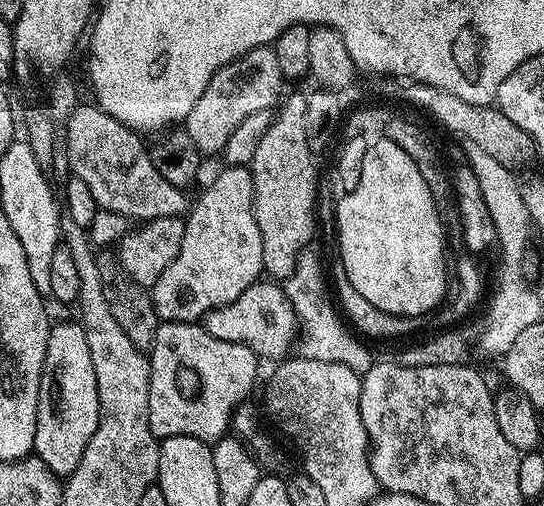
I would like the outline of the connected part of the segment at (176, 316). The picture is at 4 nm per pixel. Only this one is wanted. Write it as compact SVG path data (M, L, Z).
M225 165L222 170L195 197L185 217L183 247L151 287L153 306L162 322L200 322L209 310L239 299L262 276L263 237L255 223L253 174L244 165Z

